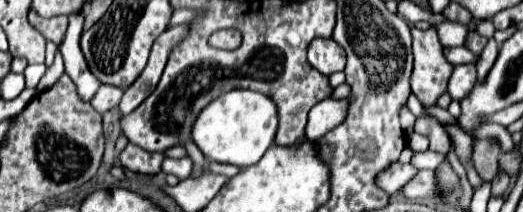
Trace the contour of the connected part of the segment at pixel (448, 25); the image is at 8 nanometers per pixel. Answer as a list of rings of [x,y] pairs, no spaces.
[[[442,21],[442,23],[436,23],[434,27],[436,27],[438,37],[440,37],[440,43],[442,43],[444,47],[464,45],[466,35],[468,35],[468,29],[466,29],[462,23],[456,23],[456,21]]]

